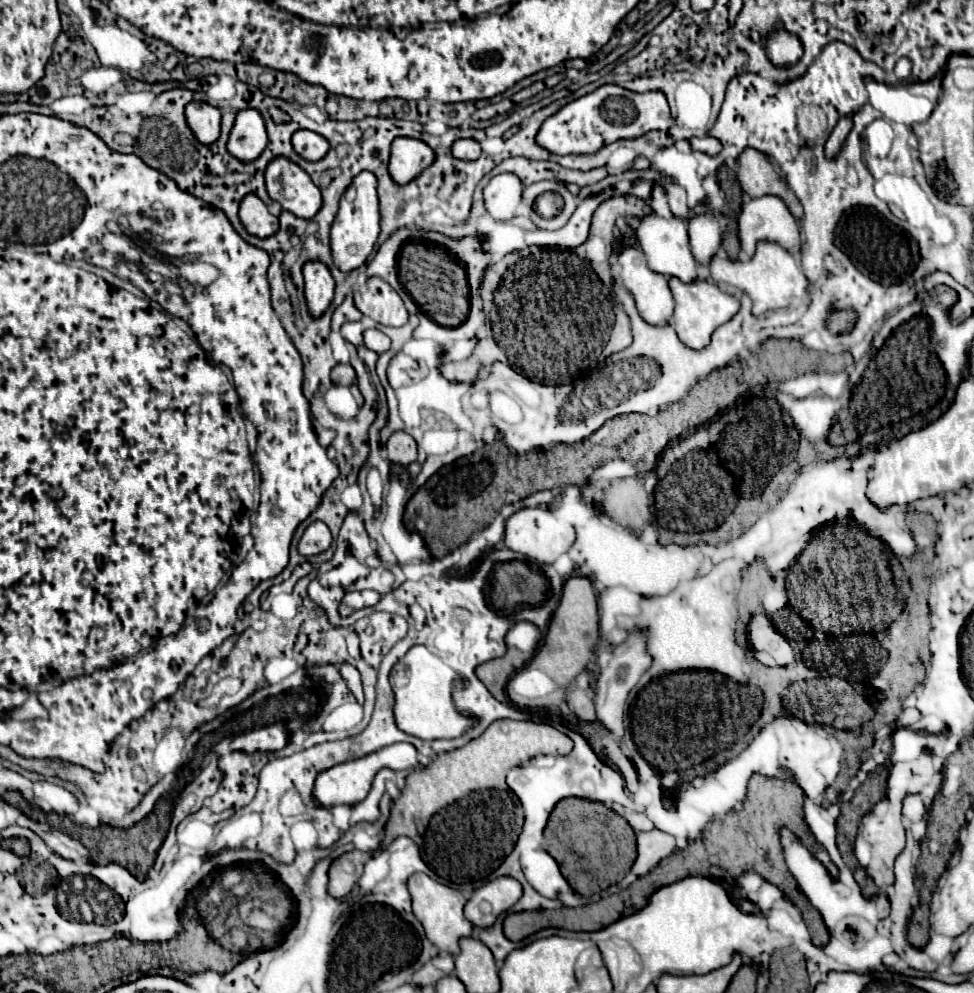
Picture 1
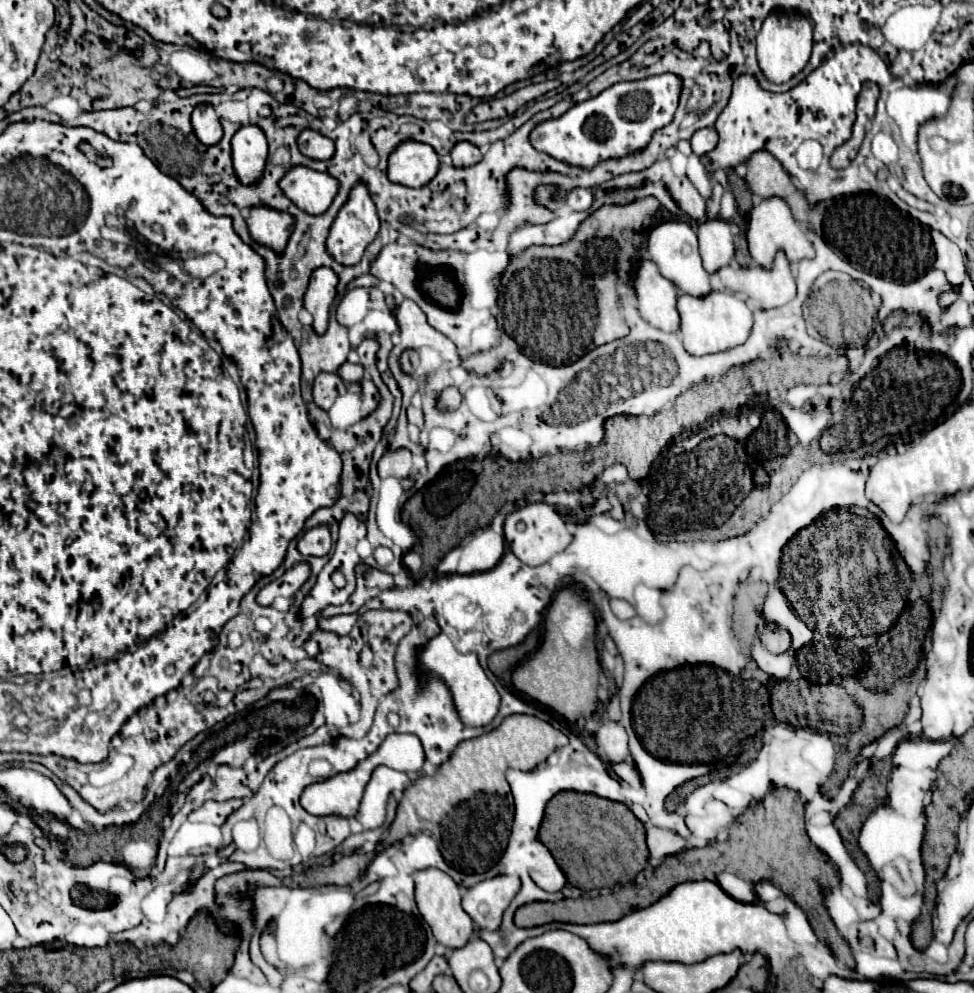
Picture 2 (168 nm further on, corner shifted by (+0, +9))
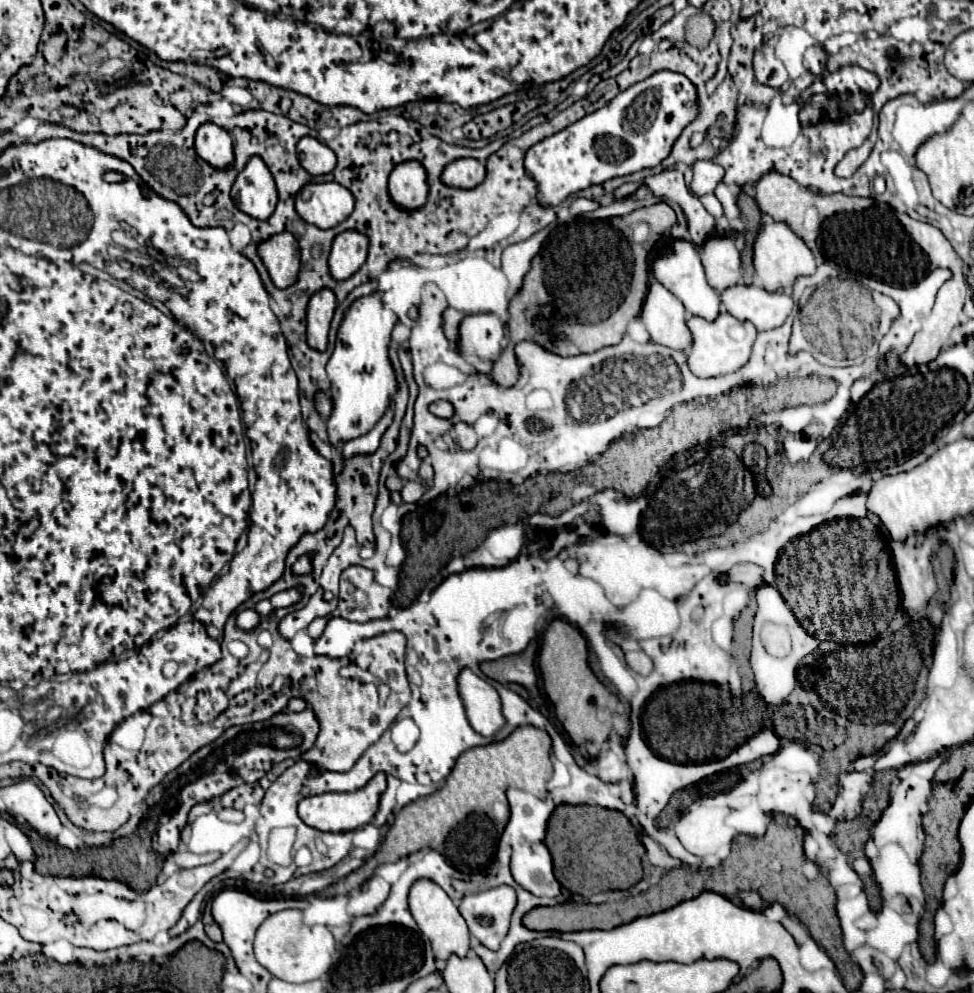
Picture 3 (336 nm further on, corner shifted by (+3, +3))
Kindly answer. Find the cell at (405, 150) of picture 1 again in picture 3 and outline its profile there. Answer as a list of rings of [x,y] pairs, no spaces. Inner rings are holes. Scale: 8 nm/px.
[[[407,161],[389,175],[389,197],[399,209],[419,209],[427,201],[427,173],[421,163]]]

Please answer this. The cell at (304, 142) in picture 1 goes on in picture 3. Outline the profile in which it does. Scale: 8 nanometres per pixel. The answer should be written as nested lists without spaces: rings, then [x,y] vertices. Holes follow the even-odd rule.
[[[303,137],[297,143],[297,153],[303,169],[313,177],[327,175],[335,169],[335,153],[325,143],[313,137]]]

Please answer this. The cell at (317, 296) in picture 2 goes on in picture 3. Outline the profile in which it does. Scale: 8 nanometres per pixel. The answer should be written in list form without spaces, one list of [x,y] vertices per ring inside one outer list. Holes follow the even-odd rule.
[[[331,289],[315,293],[307,307],[307,343],[311,349],[325,351],[329,343],[329,327],[337,307],[337,299]]]

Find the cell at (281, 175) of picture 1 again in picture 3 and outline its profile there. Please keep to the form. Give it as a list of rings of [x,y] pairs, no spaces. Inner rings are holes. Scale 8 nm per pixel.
[[[309,183],[295,201],[297,213],[319,229],[331,229],[353,213],[355,199],[349,189],[339,183]]]

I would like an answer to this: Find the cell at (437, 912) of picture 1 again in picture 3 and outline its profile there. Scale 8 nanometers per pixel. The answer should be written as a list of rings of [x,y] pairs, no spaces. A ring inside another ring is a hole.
[[[419,879],[413,883],[409,891],[409,909],[413,919],[417,921],[421,933],[431,941],[433,955],[435,959],[447,961],[451,955],[465,957],[469,953],[469,929],[465,925],[465,919],[449,899],[449,895],[433,881],[429,879]]]

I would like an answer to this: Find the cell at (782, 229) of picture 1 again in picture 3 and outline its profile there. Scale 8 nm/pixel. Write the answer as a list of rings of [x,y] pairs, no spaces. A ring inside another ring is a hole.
[[[765,221],[761,225],[755,241],[753,263],[755,263],[755,285],[773,293],[793,287],[797,277],[801,275],[815,273],[815,257],[811,249],[785,223],[777,223],[777,221]]]

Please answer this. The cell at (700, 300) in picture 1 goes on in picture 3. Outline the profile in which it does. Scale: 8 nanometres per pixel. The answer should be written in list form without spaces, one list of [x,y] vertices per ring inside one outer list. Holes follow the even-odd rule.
[[[721,313],[713,323],[701,319],[701,317],[691,317],[687,321],[691,333],[693,333],[693,345],[689,349],[689,369],[697,377],[721,377],[739,371],[751,357],[751,347],[757,337],[757,329],[747,323],[731,317],[729,313]]]

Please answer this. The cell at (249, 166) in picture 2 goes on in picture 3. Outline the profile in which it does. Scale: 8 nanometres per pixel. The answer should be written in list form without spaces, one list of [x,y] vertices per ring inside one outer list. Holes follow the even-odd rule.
[[[253,157],[237,175],[231,189],[231,199],[243,213],[253,219],[265,221],[265,217],[273,215],[277,205],[277,187],[273,175],[259,157]]]

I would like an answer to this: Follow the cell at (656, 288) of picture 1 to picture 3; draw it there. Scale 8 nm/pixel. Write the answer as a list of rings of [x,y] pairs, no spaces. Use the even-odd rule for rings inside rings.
[[[653,281],[649,285],[649,293],[641,311],[641,321],[645,323],[651,341],[667,345],[675,351],[687,351],[693,343],[687,319],[689,313],[685,311],[681,301],[659,281]]]

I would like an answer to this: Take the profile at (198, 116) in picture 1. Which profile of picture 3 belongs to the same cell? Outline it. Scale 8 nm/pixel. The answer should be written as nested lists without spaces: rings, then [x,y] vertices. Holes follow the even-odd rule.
[[[205,123],[199,127],[195,135],[195,151],[215,169],[233,165],[233,137],[229,131],[213,123]]]

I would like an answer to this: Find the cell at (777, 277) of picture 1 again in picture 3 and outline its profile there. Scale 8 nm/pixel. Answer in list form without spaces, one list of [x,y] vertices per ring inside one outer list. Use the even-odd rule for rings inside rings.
[[[735,285],[721,293],[723,307],[739,321],[753,323],[759,331],[777,329],[793,309],[793,299],[785,293],[769,293],[755,285]]]

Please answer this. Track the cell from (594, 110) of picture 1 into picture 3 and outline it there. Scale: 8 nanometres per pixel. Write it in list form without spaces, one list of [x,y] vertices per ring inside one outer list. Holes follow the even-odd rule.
[[[657,71],[645,81],[639,81],[631,85],[629,89],[621,91],[613,101],[609,101],[605,107],[585,115],[577,123],[569,125],[567,129],[539,141],[533,145],[525,155],[525,171],[529,177],[535,179],[539,189],[539,203],[541,205],[559,205],[565,201],[571,193],[577,193],[581,189],[587,189],[591,185],[601,185],[613,177],[623,177],[647,167],[659,165],[663,159],[669,157],[673,143],[685,129],[685,125],[693,123],[697,119],[697,89],[695,85],[681,73],[675,71]]]

